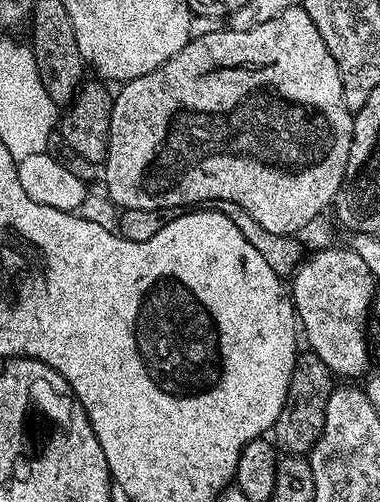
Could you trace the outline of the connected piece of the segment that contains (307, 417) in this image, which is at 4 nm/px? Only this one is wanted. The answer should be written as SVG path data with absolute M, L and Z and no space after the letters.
M306 349L294 362L292 381L288 385L288 397L280 417L276 417L272 428L272 442L279 452L287 455L306 455L313 451L320 433L324 429L324 417L328 409L328 397L336 386L335 376L331 375L328 365L320 361L313 351Z

